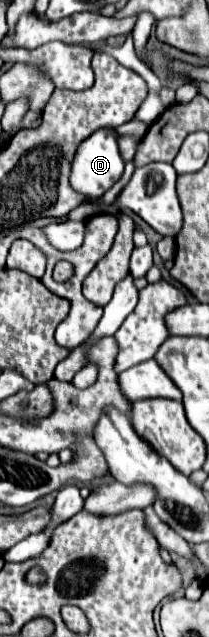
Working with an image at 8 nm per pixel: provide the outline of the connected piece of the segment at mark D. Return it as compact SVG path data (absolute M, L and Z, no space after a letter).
M95 131L91 137L87 137L79 147L77 147L77 155L73 157L71 163L71 187L73 191L91 197L91 199L99 199L115 181L119 181L119 177L123 175L123 159L119 153L119 145L117 139L107 133L107 131Z

